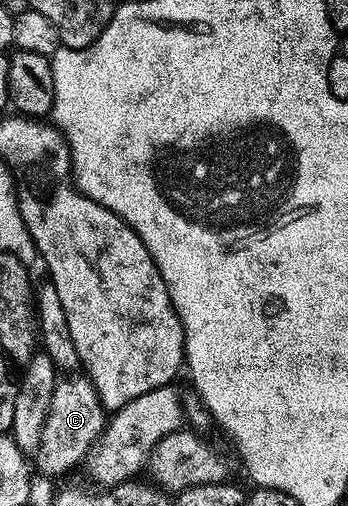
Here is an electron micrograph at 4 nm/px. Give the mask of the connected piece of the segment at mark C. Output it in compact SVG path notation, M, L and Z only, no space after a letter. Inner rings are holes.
M64 377L54 389L48 416L41 431L40 444L34 452L34 467L44 475L64 475L85 462L88 450L104 432L106 412L87 378Z

